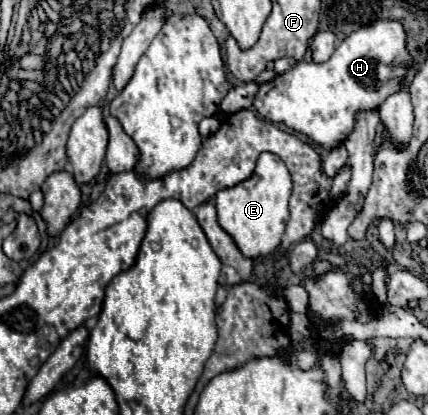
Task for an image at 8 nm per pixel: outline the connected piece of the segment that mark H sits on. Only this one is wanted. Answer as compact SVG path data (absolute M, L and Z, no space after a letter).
M379 21L371 27L361 27L353 31L341 45L335 49L329 61L325 63L297 63L291 71L277 75L273 81L259 85L255 95L255 109L273 123L285 123L289 129L311 137L315 143L323 147L337 147L349 135L351 127L355 125L355 111L369 111L377 109L383 99L399 89L399 81L407 75L409 53L405 49L405 31L403 25L397 21Z

